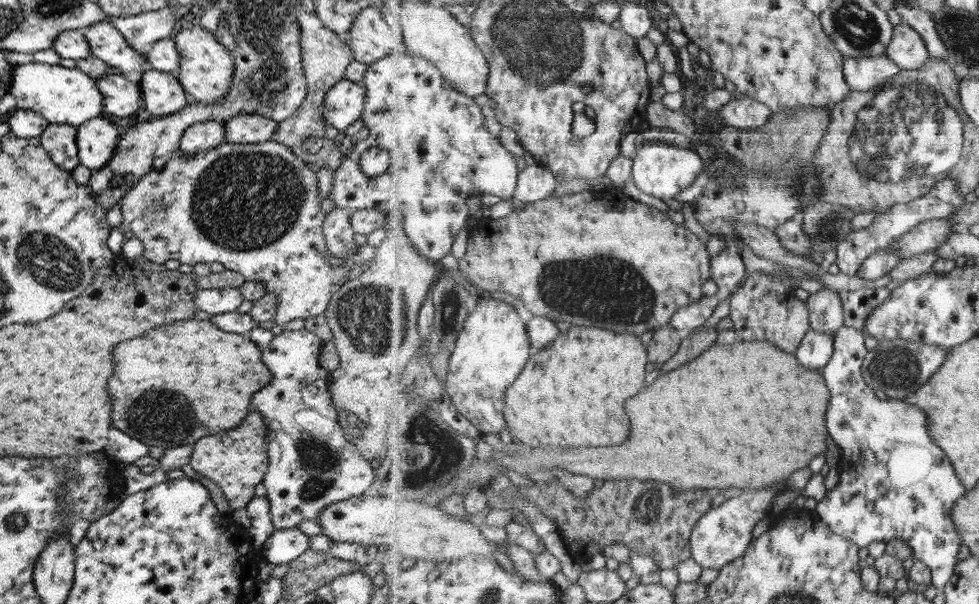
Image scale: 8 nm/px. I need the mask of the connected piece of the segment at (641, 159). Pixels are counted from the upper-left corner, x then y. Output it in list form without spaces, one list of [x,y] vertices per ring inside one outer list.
[[[659,140],[655,143],[644,143],[633,159],[632,180],[654,199],[675,198],[685,188],[689,188],[703,170],[703,160],[695,150],[670,146]]]

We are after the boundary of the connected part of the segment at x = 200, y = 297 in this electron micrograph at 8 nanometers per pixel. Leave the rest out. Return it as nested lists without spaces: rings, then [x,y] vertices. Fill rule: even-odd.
[[[224,287],[221,289],[197,289],[193,294],[193,307],[197,311],[215,314],[227,314],[235,312],[243,298],[236,288]]]

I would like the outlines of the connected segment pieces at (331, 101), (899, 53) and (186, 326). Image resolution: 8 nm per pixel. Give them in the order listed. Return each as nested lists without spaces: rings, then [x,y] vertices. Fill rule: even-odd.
[[[344,78],[327,89],[322,106],[325,124],[344,131],[349,124],[361,117],[364,106],[363,86]]]
[[[904,21],[895,26],[894,31],[895,34],[886,55],[893,62],[898,63],[903,71],[923,68],[931,56],[922,34]]]
[[[208,320],[171,322],[113,348],[113,374],[107,380],[111,396],[111,426],[149,446],[169,449],[193,445],[201,436],[234,429],[249,412],[249,398],[271,380],[260,358],[260,346],[246,336],[223,332]]]

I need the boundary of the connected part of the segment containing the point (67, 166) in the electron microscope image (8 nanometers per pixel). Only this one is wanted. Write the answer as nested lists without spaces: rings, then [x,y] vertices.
[[[51,124],[38,136],[51,162],[61,170],[71,172],[79,164],[75,142],[76,128],[64,124]]]

